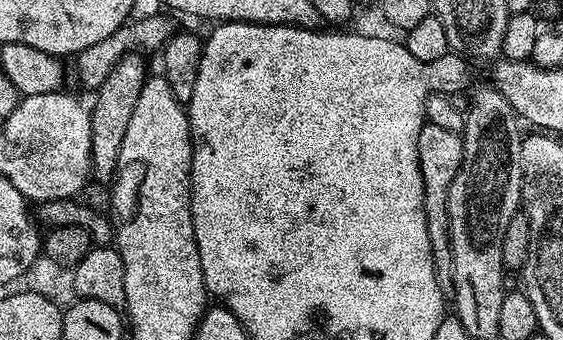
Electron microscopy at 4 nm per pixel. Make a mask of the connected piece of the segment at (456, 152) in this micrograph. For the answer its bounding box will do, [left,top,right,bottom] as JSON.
[416,122,464,297]

